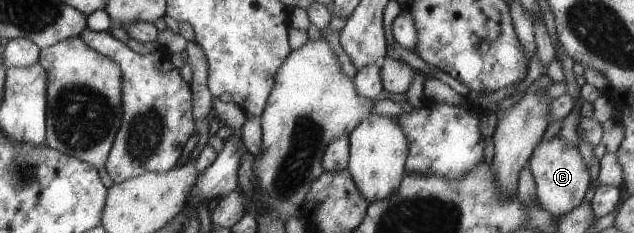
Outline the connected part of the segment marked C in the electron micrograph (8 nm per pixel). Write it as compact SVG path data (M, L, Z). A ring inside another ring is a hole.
M557 135L539 142L533 148L527 164L535 182L536 201L553 217L576 208L591 191L591 174L577 146L565 142Z

